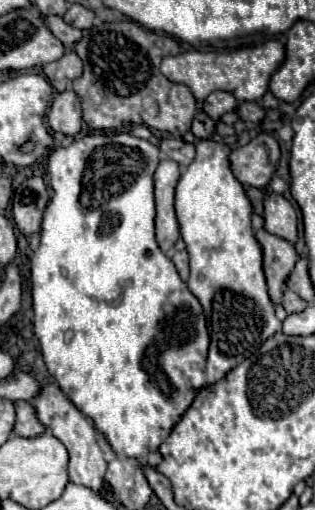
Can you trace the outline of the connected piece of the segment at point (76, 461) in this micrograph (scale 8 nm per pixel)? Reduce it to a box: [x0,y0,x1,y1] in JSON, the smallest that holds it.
[33,384,107,492]

